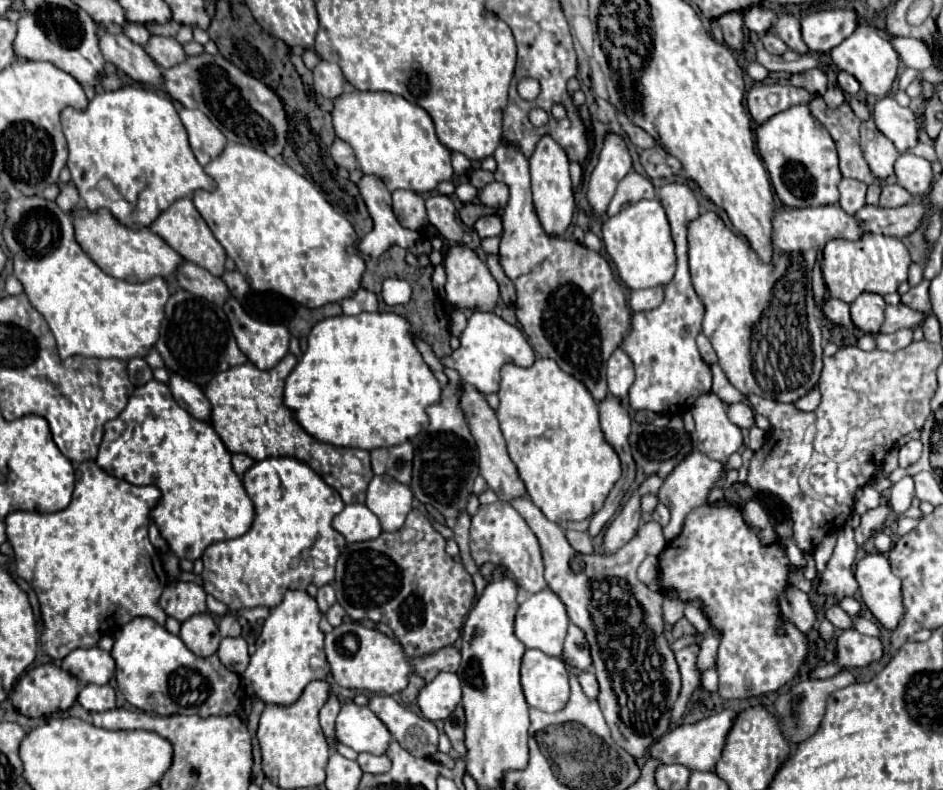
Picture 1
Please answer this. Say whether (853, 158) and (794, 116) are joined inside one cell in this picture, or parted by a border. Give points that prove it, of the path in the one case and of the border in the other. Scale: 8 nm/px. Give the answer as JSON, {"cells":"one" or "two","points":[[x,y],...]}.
{"cells":"two","points":[[809,104],[813,117],[818,119],[827,128],[835,142],[842,178]]}

